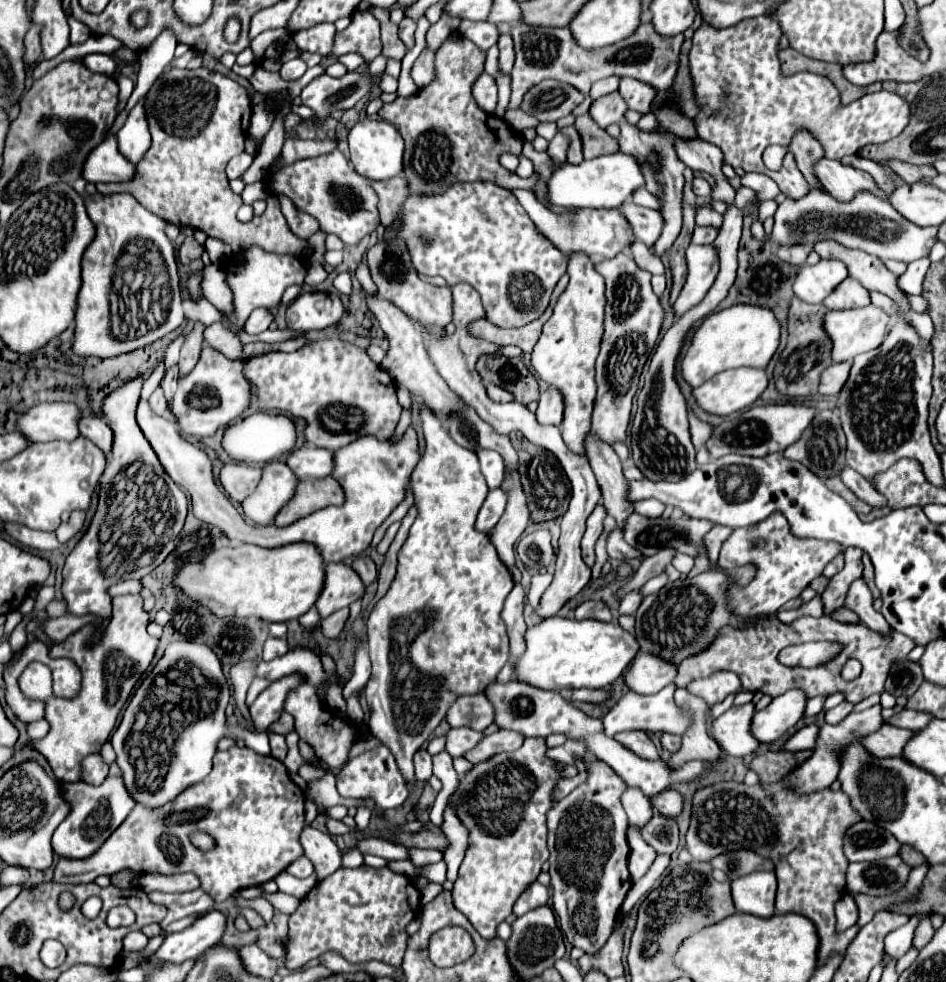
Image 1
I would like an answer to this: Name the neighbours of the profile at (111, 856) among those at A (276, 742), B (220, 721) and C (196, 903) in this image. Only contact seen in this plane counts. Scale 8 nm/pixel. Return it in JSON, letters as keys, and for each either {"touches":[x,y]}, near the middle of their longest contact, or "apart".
{"A":{"touches":[275,758]},"B":{"touches":[180,791]},"C":{"touches":[208,895]}}

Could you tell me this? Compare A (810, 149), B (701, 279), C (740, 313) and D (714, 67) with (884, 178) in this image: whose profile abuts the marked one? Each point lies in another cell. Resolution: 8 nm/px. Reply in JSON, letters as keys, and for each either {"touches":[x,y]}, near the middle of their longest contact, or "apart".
{"A":"apart","B":"apart","C":"apart","D":{"touches":[848,155]}}

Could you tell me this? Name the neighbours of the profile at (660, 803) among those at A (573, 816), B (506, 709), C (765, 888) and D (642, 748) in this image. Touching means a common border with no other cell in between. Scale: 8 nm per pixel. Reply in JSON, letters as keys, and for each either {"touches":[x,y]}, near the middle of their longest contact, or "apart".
{"A":"apart","B":{"touches":[656,793]},"C":"apart","D":"apart"}

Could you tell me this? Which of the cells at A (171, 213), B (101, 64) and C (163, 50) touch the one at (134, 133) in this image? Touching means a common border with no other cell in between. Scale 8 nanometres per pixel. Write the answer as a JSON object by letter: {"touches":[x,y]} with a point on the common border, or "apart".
{"A":{"touches":[148,128]},"B":"apart","C":{"touches":[127,113]}}

